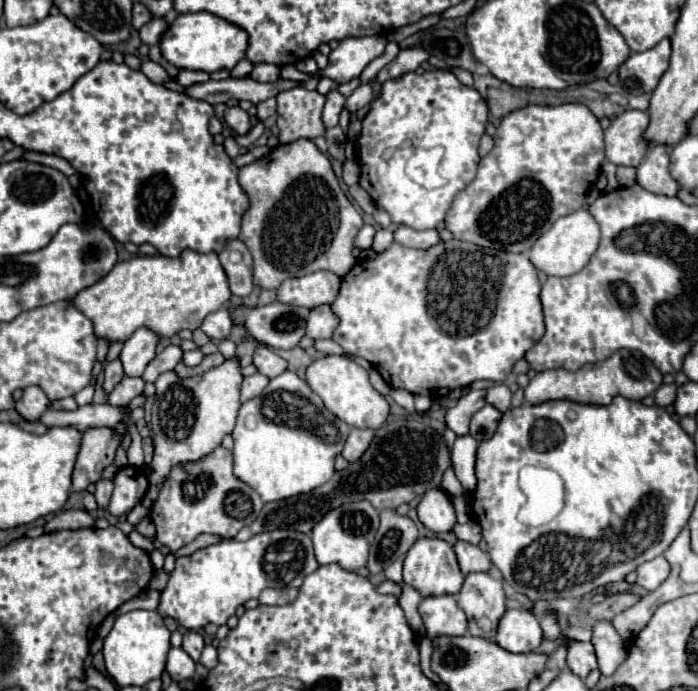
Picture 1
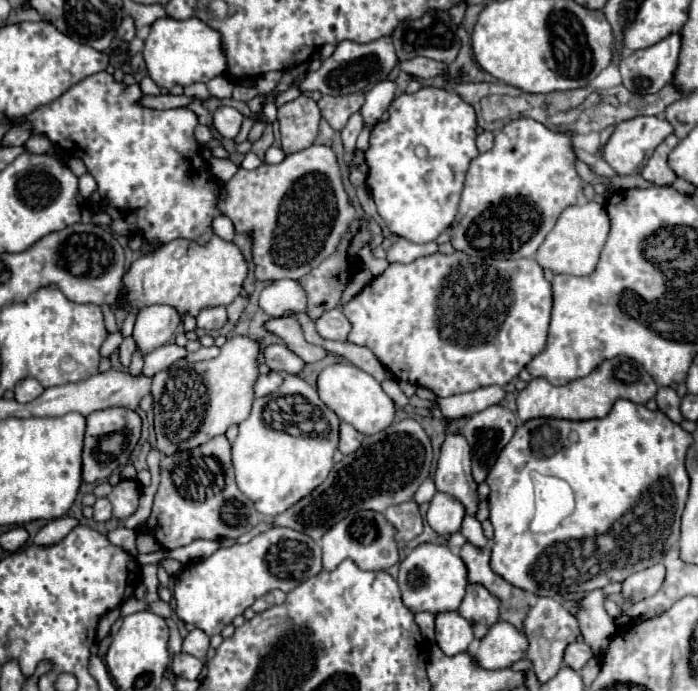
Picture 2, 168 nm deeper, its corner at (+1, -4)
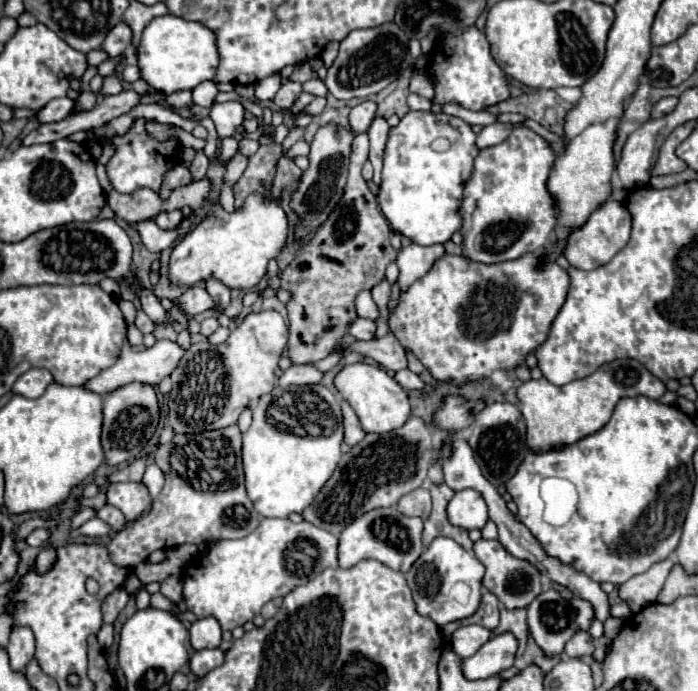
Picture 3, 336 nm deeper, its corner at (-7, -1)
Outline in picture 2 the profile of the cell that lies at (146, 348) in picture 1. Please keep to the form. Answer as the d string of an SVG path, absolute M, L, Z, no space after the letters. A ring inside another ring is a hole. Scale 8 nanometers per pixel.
M168 305L144 307L136 317L136 325L132 333L136 341L136 349L142 355L148 355L156 347L166 345L174 337L174 331L178 329L180 323L182 317L178 315L176 309Z

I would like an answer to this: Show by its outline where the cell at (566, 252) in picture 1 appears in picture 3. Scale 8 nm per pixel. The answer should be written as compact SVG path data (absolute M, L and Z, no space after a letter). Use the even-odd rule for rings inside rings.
M608 200L602 208L592 212L592 216L588 218L588 222L582 228L578 228L570 234L564 256L572 266L576 266L580 270L600 268L602 264L610 262L614 258L614 254L618 254L626 246L626 242L630 240L630 226L632 226L632 216L630 216L626 204Z

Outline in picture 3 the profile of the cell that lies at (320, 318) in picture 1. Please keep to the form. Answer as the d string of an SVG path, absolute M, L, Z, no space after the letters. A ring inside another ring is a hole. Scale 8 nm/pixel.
M358 318L350 326L350 334L356 336L358 340L372 340L374 334L376 334L376 322L374 320L366 320L366 318Z

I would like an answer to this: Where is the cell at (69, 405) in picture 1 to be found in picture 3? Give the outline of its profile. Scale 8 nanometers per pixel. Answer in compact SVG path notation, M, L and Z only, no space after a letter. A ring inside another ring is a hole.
M158 340L152 348L146 348L146 350L138 350L134 352L130 348L130 344L126 342L124 348L122 348L122 354L118 358L118 362L110 368L106 368L104 372L100 372L96 378L92 378L86 386L98 394L108 394L124 384L130 384L130 382L142 382L142 384L152 384L152 386L158 386L160 380L164 376L168 376L170 372L174 372L174 368L178 366L178 360L184 356L184 348L178 344L178 342L172 342L172 340Z

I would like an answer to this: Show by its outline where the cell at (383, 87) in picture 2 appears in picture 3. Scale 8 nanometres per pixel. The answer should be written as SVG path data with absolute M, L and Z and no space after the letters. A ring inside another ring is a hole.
M374 118L368 136L370 136L370 162L374 166L374 184L380 186L380 174L382 174L382 156L384 156L384 146L388 140L388 122L384 118Z

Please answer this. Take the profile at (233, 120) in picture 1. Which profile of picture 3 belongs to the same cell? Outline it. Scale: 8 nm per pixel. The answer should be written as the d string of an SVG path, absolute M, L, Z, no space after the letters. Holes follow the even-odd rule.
M214 102L210 108L210 118L216 122L218 138L228 138L244 122L244 106L240 102Z

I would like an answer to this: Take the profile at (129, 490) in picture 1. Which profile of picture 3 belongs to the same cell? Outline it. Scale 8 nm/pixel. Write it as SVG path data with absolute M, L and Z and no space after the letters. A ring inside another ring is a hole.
M142 482L112 484L106 494L106 504L120 508L126 520L138 520L142 518L144 510L152 506L152 496Z

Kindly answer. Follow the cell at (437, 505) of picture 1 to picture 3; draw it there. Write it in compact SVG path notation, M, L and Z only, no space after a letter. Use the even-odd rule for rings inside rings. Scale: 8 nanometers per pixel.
M474 490L456 492L448 504L448 518L454 526L460 526L464 530L484 528L488 522L488 512L482 494Z

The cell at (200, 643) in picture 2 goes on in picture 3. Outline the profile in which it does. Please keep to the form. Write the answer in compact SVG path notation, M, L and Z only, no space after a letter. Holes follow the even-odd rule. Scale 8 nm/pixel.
M212 616L196 620L190 628L190 642L196 650L218 648L222 642L222 630L220 630L218 620L214 620Z

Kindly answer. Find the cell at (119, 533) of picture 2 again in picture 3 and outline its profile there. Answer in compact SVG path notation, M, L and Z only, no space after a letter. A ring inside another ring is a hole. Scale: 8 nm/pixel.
M236 424L222 430L210 430L200 434L176 434L168 444L160 444L156 450L156 464L164 472L166 484L148 516L136 520L126 530L118 532L108 544L108 556L120 568L134 570L140 562L148 560L154 550L176 548L180 544L204 544L220 538L242 538L256 530L260 514L254 510L250 498L244 490L244 470L242 470L242 436Z

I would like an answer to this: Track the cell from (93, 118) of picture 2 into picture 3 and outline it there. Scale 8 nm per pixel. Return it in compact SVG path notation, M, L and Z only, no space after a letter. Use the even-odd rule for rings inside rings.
M140 118L134 122L134 126L130 128L128 134L108 140L108 142L116 144L116 156L110 158L110 162L106 164L106 170L108 170L108 178L114 186L114 190L118 190L120 194L130 194L138 188L152 188L154 192L158 192L164 172L178 164L178 150L180 150L178 140L172 138L166 142L158 142L146 134L144 124L146 124L146 120Z

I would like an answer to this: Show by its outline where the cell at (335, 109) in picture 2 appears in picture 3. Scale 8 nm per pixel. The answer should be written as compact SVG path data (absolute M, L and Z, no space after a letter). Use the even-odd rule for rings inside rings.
M362 102L358 104L356 108L352 108L350 112L350 126L352 130L358 134L358 132L366 132L368 126L370 126L370 120L374 120L376 116L376 102Z

